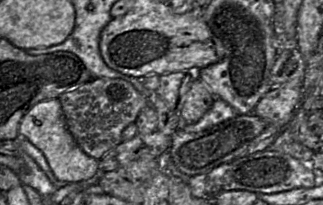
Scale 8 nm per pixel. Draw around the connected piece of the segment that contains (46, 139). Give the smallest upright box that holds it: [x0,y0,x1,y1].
[19,98,99,183]

